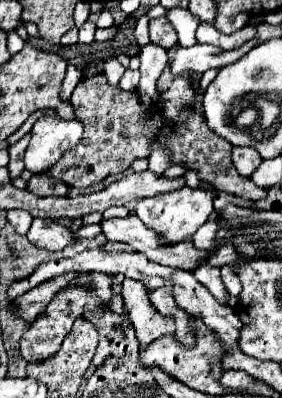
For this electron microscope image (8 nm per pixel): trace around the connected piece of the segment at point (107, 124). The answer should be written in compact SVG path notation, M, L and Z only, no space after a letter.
M103 73L83 79L73 91L71 105L85 127L83 137L69 153L65 153L65 157L61 157L61 161L57 161L57 165L53 165L53 169L45 171L45 175L61 179L69 187L91 187L113 173L129 169L135 159L147 159L151 155L151 145L159 141L167 147L173 163L197 171L199 179L211 183L217 191L227 191L253 201L265 197L265 189L237 173L231 163L231 145L207 129L205 117L199 111L193 111L185 121L171 121L163 117L159 105L145 109L135 91L127 93L109 85Z

